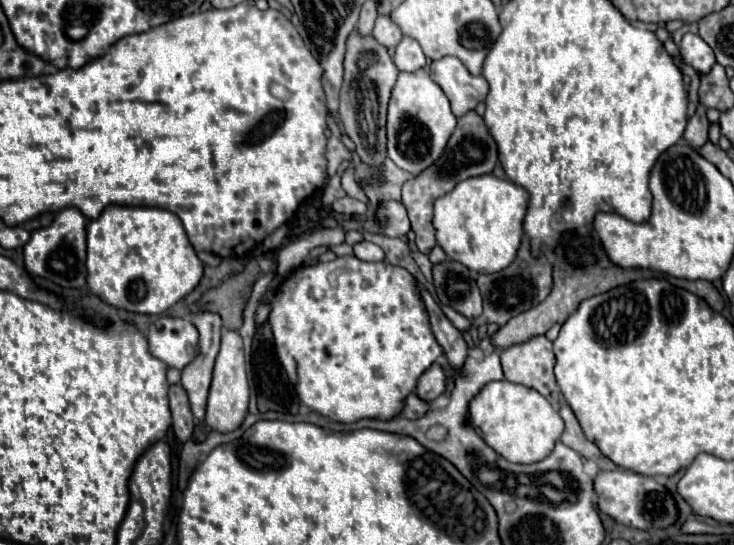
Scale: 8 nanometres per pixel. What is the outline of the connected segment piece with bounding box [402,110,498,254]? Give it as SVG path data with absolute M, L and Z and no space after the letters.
M470 110L468 114L460 116L456 130L452 132L442 156L430 168L406 180L402 186L402 204L406 206L412 230L416 234L416 246L422 254L430 254L430 250L436 246L436 230L432 226L432 210L436 198L448 194L460 182L460 178L490 174L496 164L498 164L498 148L484 124L484 118L478 116L476 110Z

